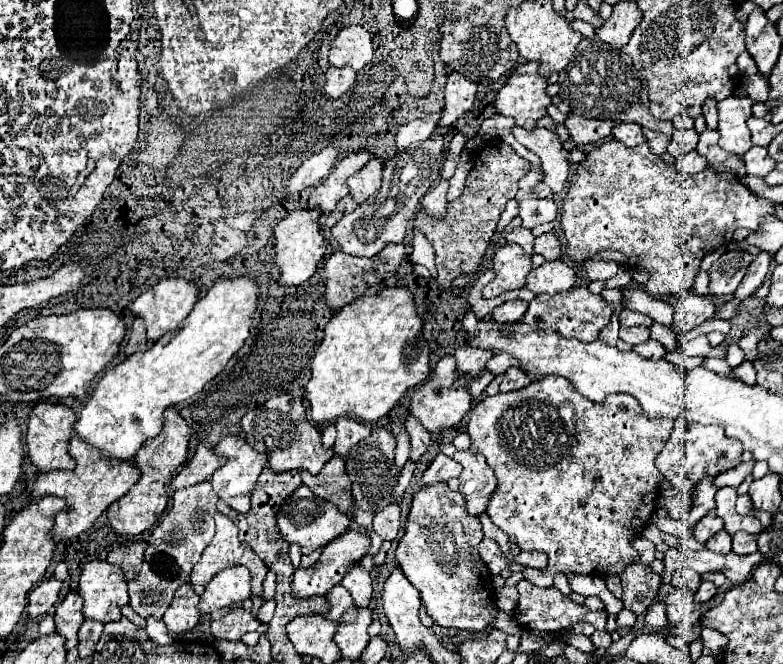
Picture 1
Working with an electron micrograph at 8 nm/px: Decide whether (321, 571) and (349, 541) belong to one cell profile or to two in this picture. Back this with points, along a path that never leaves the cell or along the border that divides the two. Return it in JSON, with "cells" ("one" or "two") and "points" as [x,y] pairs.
{"cells":"one","points":[[340,558]]}

